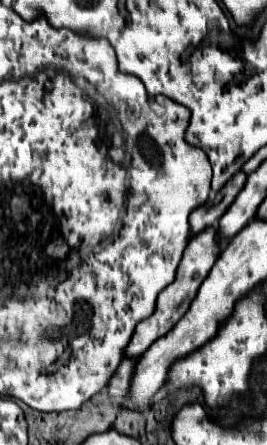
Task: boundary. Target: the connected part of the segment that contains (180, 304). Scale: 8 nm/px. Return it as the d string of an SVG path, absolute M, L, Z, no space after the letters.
M207 229L207 231L203 231L201 235L197 235L195 239L189 241L189 245L187 245L185 251L183 251L183 259L181 259L181 263L179 263L179 267L177 267L175 281L173 281L171 285L167 285L167 287L159 293L155 313L153 313L151 317L143 319L141 323L137 323L129 345L123 349L123 355L125 355L127 359L137 359L137 357L141 357L153 341L157 341L159 337L163 337L163 335L185 315L185 311L189 309L191 301L193 301L195 295L197 295L199 285L203 283L203 279L205 279L207 273L211 271L211 267L213 267L213 263L215 263L215 259L217 259L217 253L221 253L221 249L223 249L223 247L217 243L217 231L215 231L215 229Z

